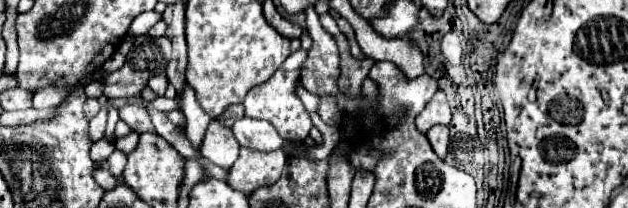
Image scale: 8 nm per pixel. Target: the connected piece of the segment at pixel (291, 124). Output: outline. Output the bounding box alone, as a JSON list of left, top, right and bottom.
[243,48,313,140]

